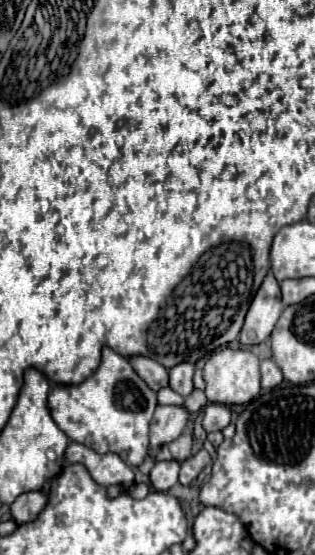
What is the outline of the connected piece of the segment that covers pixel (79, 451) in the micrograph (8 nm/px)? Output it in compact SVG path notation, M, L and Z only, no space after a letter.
M71 442L65 454L67 462L79 462L83 464L91 478L99 486L111 486L111 484L131 484L133 482L133 470L113 452L109 454L97 454L91 448L85 448L83 444Z

